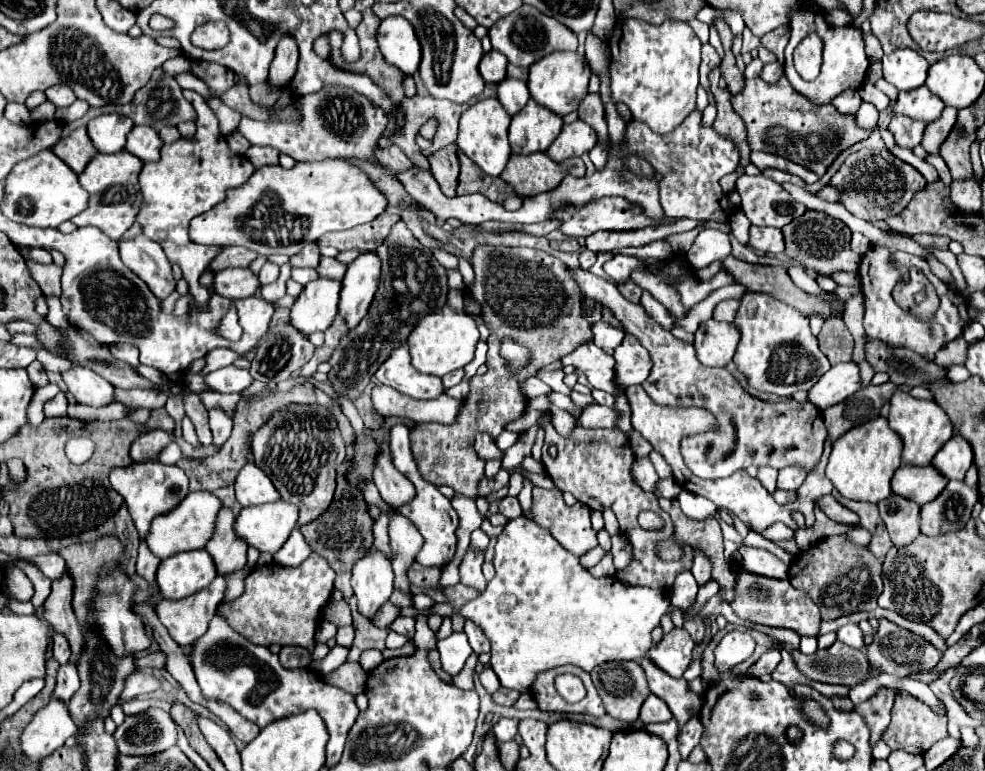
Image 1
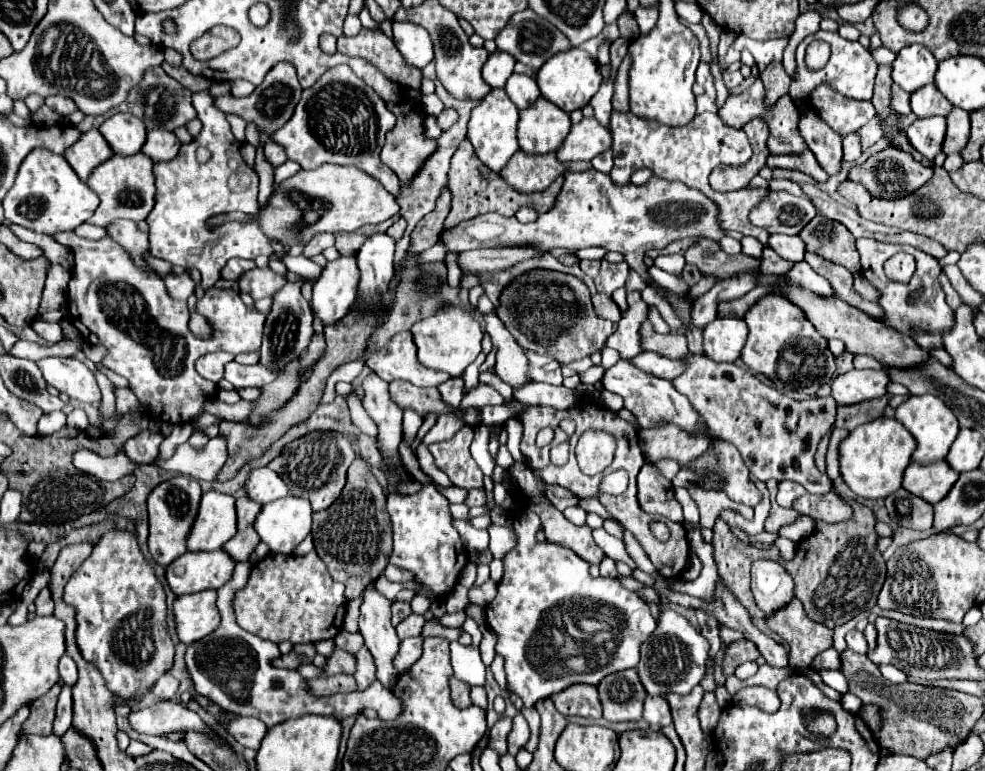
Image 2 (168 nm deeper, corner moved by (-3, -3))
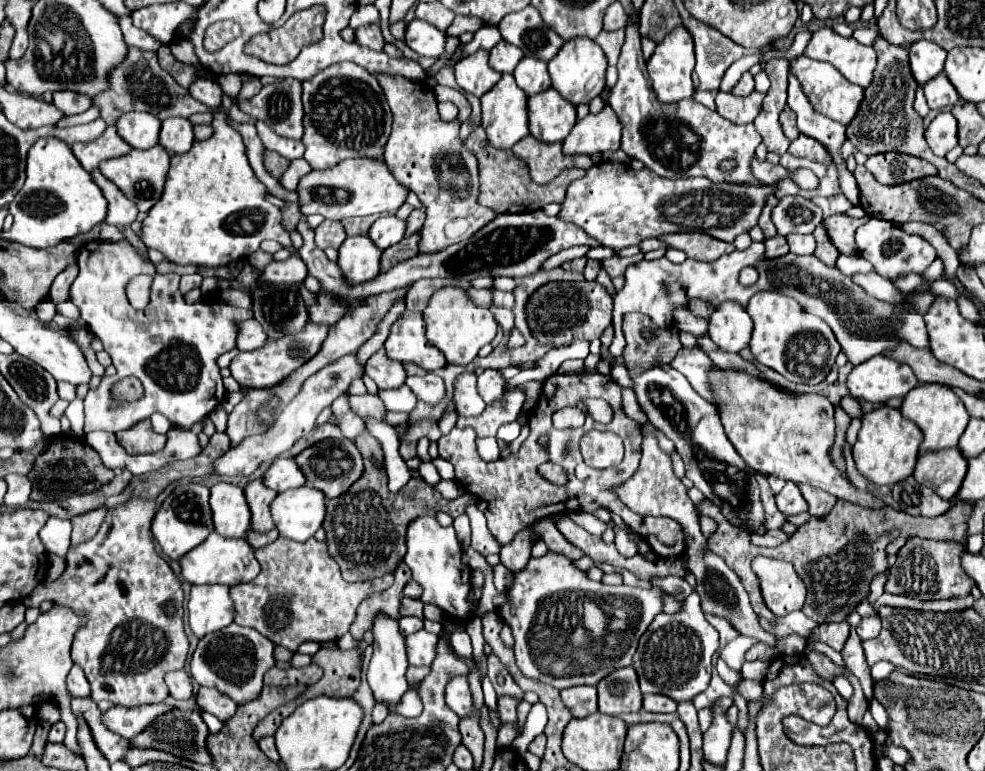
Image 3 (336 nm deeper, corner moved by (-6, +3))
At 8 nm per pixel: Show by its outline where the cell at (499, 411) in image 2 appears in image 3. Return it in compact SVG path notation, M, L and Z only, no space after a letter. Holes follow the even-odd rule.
M465 371L455 379L455 393L453 393L455 411L463 417L477 417L485 409L485 401L477 393L477 375Z

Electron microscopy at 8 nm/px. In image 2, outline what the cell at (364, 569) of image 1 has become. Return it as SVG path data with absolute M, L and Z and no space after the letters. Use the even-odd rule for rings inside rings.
M372 581L362 593L362 607L360 607L360 633L364 637L366 647L374 655L376 661L376 679L388 689L394 685L394 677L398 671L392 667L392 659L398 651L398 635L390 623L390 607L392 601L386 599L378 589L376 581Z

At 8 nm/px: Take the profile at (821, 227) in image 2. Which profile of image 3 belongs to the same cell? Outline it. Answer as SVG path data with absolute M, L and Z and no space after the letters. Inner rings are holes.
M831 215L823 223L827 227L827 233L829 233L833 245L839 249L839 253L843 253L843 255L855 255L857 253L855 231L865 221L869 221L869 217L855 219L855 217L849 217L849 215Z

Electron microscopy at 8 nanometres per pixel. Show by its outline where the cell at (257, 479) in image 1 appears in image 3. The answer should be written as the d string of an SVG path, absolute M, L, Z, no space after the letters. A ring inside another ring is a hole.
M275 459L271 463L271 467L267 469L265 477L263 477L263 483L281 493L281 491L287 491L287 489L293 489L293 487L303 487L305 485L305 475L301 473L299 465L295 463L295 459Z

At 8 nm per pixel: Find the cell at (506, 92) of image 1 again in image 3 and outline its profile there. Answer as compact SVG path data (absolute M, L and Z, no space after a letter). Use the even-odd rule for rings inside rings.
M523 57L517 69L513 71L513 77L517 85L527 93L527 95L537 95L545 89L551 87L551 77L547 71L547 63L541 59L533 57Z

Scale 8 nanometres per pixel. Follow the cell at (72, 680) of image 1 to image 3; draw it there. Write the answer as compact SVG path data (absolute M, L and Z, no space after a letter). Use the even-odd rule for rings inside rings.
M55 723L51 729L49 729L49 735L47 735L47 741L49 743L63 743L63 737L65 737L65 723Z

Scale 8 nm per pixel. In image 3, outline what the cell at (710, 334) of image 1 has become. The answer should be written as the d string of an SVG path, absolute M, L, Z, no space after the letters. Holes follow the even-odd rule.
M721 303L709 319L709 337L727 353L739 353L749 347L753 321L739 303Z

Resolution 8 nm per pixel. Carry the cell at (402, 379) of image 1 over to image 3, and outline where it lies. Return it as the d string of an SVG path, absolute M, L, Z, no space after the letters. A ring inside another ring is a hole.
M403 311L399 319L391 325L391 333L385 341L387 355L397 361L411 361L427 371L445 367L445 355L429 345L425 337L425 321L421 311Z

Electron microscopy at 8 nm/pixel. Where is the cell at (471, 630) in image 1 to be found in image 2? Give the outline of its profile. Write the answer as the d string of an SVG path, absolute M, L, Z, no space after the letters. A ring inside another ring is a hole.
M458 611L458 613L446 613L439 618L440 623L446 627L462 627L466 621L466 613Z

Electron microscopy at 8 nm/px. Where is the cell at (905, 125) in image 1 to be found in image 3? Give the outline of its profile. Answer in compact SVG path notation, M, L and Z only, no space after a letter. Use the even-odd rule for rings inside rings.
M941 111L925 131L925 139L937 157L945 157L957 141L957 119L949 111Z

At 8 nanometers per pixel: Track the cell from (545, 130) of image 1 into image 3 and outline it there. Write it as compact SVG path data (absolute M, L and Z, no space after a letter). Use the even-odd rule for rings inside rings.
M557 89L529 97L529 131L533 137L555 143L563 141L577 121L575 105L565 101Z

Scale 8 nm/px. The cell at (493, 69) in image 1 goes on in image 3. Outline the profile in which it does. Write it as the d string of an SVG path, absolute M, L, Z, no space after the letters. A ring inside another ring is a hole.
M499 41L493 49L491 49L491 57L489 57L489 65L499 71L499 73L513 73L517 63L523 59L523 51L519 51L519 47L513 47L511 43Z

